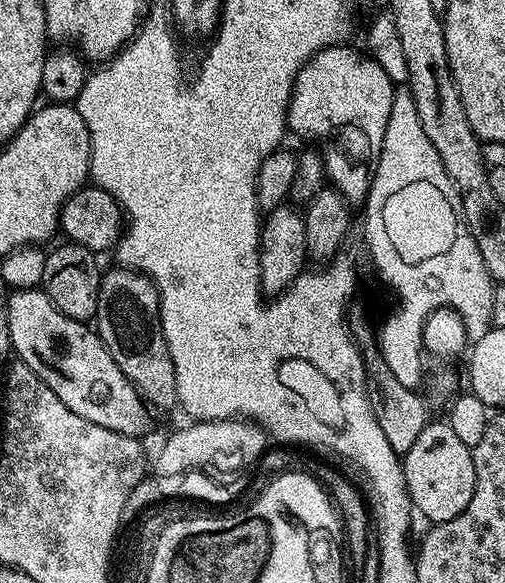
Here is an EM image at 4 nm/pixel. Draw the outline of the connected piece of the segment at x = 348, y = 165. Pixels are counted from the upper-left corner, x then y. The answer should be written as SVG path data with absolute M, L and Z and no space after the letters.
M349 46L319 50L297 71L293 93L289 96L287 128L290 133L298 132L321 143L319 151L328 183L350 205L357 206L371 190L373 172L377 169L387 122L391 118L395 85L372 56L345 47Z

